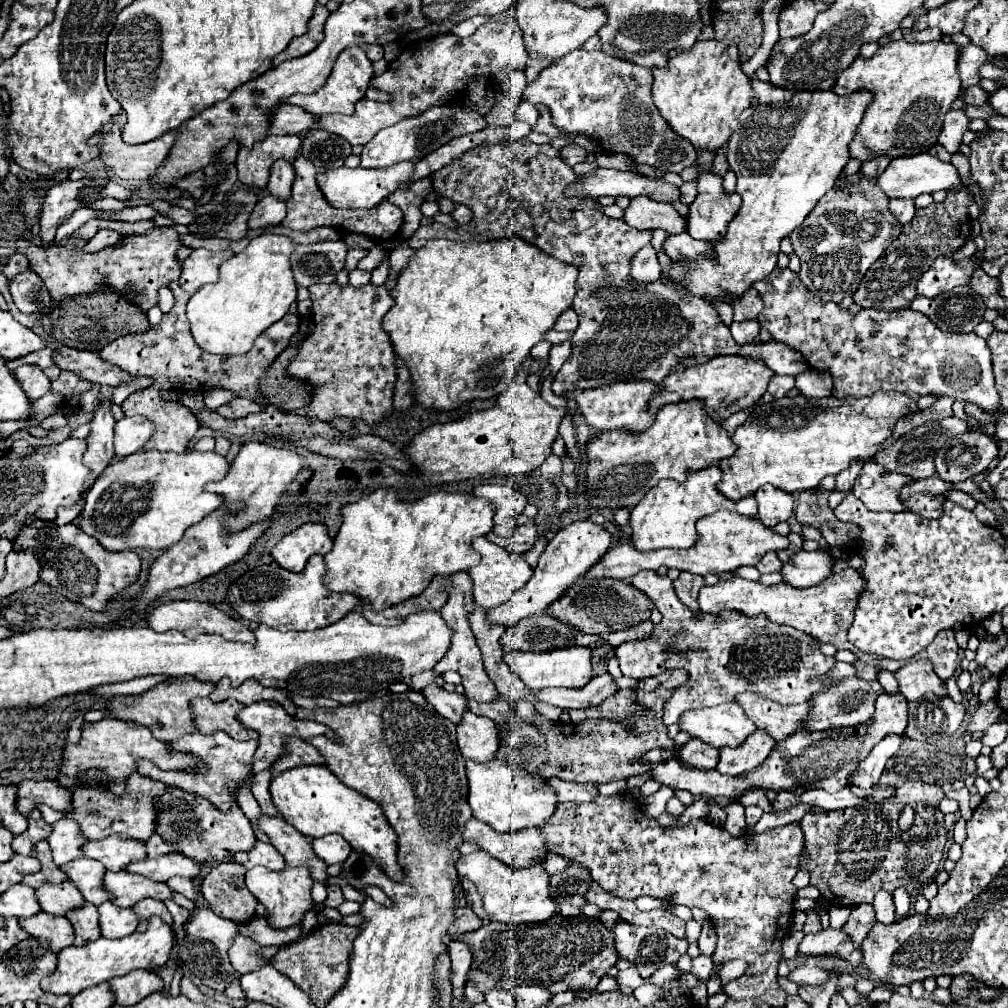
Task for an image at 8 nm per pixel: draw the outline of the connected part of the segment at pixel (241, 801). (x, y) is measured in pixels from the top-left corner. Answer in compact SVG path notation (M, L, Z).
M238 788L236 800L238 800L238 806L242 808L242 812L252 820L252 824L256 824L256 818L260 818L260 812L262 810L260 810L256 798L252 796L252 792L246 790L246 788Z

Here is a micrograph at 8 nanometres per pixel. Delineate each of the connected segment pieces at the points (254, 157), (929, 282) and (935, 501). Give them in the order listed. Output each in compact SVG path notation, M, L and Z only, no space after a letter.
M268 136L256 142L252 150L240 148L236 158L238 180L250 188L266 188L270 168L276 160L284 158L294 162L300 148L300 136Z
M976 252L970 258L964 258L956 262L954 258L940 256L932 262L932 266L922 274L918 280L918 294L924 294L928 298L936 298L942 292L950 292L956 286L962 286L970 280L972 272L982 264L984 256Z
M938 476L908 482L908 486L904 486L904 502L908 502L908 512L916 512L930 520L940 518L942 504L946 500L944 494L952 488L952 484L944 482Z

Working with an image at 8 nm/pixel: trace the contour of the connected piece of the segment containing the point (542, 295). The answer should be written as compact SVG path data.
M506 238L506 240L494 240L494 242L452 242L452 240L428 240L424 248L416 250L414 256L410 258L408 266L396 276L396 286L390 290L390 294L394 296L394 306L386 312L386 316L382 318L382 326L384 332L388 334L394 352L398 354L398 358L406 364L408 372L410 372L410 396L414 396L414 400L428 408L428 410L456 410L462 404L470 404L474 400L488 400L488 398L498 398L508 384L516 378L520 364L524 362L524 358L530 354L530 348L542 340L544 332L552 330L556 318L570 308L572 298L576 294L574 290L574 282L578 278L578 270L572 264L564 264L548 254L544 254L542 250L538 250L536 246L524 242L522 238Z

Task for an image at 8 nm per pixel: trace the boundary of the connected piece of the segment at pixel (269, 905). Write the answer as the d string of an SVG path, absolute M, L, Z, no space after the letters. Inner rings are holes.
M252 868L246 872L246 886L266 906L268 924L276 930L298 926L304 920L306 912L314 908L314 902L310 896L312 878L306 868L286 868L282 872L272 872L268 868Z

